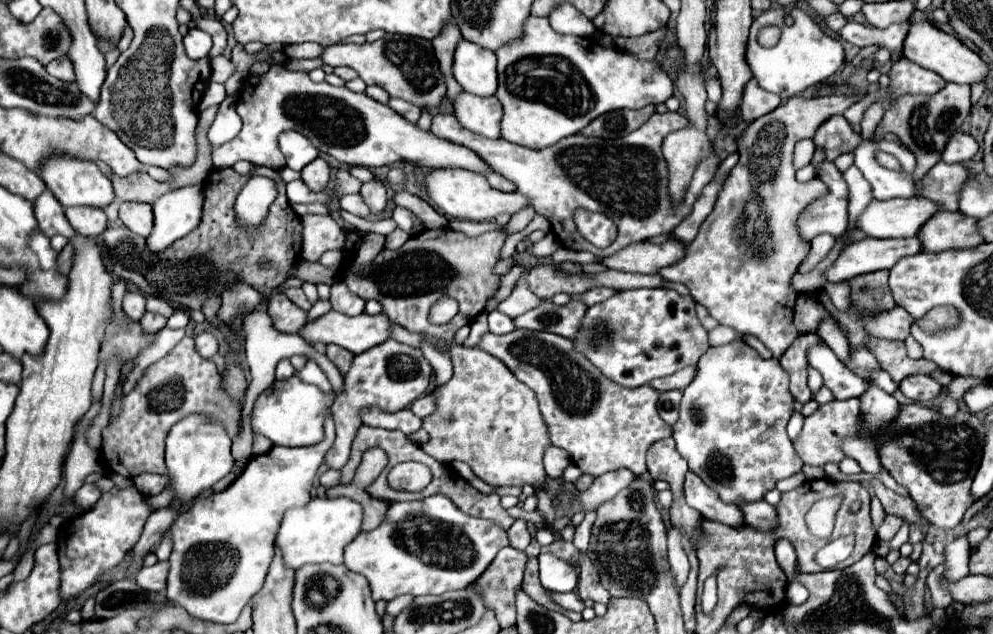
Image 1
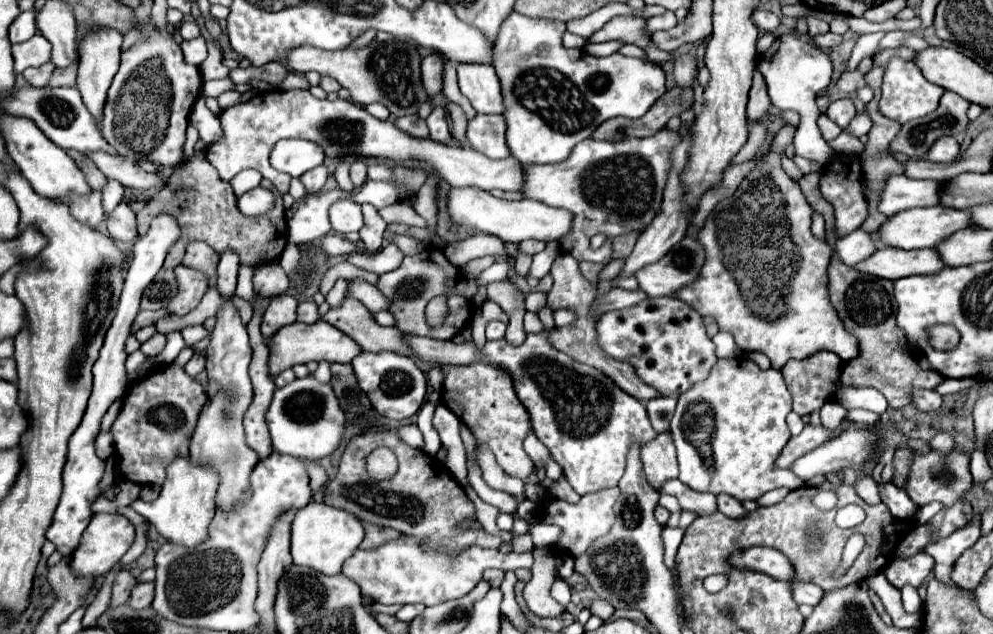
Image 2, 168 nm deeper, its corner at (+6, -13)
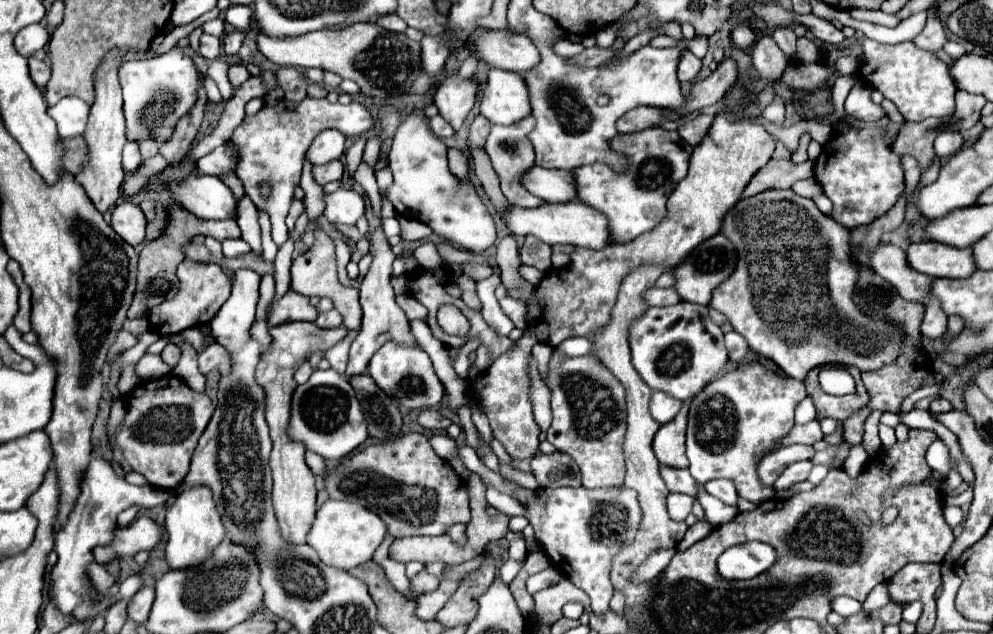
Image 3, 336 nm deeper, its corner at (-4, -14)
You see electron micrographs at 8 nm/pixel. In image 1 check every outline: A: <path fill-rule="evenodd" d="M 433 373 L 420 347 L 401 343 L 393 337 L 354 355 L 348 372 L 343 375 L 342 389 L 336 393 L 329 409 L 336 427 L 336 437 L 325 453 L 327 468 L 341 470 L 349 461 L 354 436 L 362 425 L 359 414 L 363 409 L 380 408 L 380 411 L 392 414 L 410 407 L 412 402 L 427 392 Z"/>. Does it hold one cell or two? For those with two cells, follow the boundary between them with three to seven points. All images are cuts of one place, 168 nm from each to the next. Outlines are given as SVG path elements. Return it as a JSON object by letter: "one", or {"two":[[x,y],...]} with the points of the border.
{"A":"one"}

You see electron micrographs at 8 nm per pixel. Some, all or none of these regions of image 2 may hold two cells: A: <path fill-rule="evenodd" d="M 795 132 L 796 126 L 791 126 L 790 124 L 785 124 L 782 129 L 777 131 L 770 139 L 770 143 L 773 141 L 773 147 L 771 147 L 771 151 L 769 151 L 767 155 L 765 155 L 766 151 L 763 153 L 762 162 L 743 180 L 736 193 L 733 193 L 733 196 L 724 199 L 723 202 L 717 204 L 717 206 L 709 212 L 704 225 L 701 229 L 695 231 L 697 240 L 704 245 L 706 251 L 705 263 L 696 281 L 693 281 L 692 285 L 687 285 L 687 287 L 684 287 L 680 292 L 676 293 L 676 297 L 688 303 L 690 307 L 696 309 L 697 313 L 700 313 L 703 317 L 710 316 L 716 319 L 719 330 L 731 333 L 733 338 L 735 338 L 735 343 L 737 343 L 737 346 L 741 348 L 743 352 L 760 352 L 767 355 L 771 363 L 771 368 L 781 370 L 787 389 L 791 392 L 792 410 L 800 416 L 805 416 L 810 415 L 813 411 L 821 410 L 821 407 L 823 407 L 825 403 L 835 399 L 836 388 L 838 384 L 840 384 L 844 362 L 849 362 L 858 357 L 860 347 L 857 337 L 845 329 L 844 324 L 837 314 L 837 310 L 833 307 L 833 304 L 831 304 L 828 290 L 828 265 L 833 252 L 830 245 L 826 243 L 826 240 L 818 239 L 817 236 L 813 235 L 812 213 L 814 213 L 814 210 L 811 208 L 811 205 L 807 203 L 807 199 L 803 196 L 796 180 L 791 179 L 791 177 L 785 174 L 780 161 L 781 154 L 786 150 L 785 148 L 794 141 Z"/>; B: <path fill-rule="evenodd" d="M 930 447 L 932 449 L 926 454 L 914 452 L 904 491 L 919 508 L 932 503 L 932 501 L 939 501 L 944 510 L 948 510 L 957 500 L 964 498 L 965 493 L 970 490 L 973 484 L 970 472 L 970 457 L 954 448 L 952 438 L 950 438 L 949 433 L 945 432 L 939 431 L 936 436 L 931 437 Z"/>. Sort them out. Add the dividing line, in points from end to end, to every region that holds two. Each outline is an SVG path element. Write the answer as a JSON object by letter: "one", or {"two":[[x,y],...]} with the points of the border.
{"A":{"two":[[843,362],[834,352],[820,350],[802,359],[790,359],[780,369]]},"B":{"two":[[954,448],[946,455],[942,455],[932,449]]}}

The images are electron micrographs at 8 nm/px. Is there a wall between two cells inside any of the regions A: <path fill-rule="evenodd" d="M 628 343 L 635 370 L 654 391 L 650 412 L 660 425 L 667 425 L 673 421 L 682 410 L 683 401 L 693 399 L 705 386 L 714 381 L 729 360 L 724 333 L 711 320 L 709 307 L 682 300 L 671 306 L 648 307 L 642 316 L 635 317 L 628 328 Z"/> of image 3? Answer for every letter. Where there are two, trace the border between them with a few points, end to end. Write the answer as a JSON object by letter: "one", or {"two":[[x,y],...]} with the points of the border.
{"A":{"two":[[654,391],[664,391],[682,401]]}}

